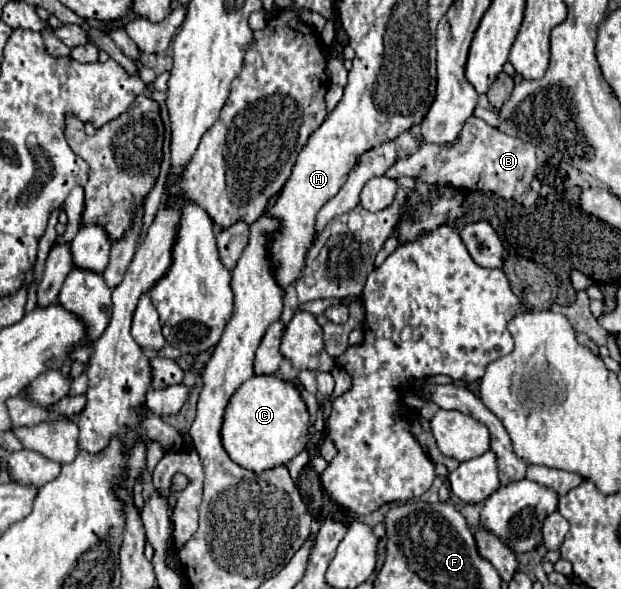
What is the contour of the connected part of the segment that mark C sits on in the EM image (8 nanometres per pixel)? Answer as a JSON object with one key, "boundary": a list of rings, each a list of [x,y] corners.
{"boundary":[[[253,375],[229,399],[221,425],[221,445],[243,469],[261,473],[277,465],[285,465],[305,449],[309,413],[293,385],[275,375]]]}

